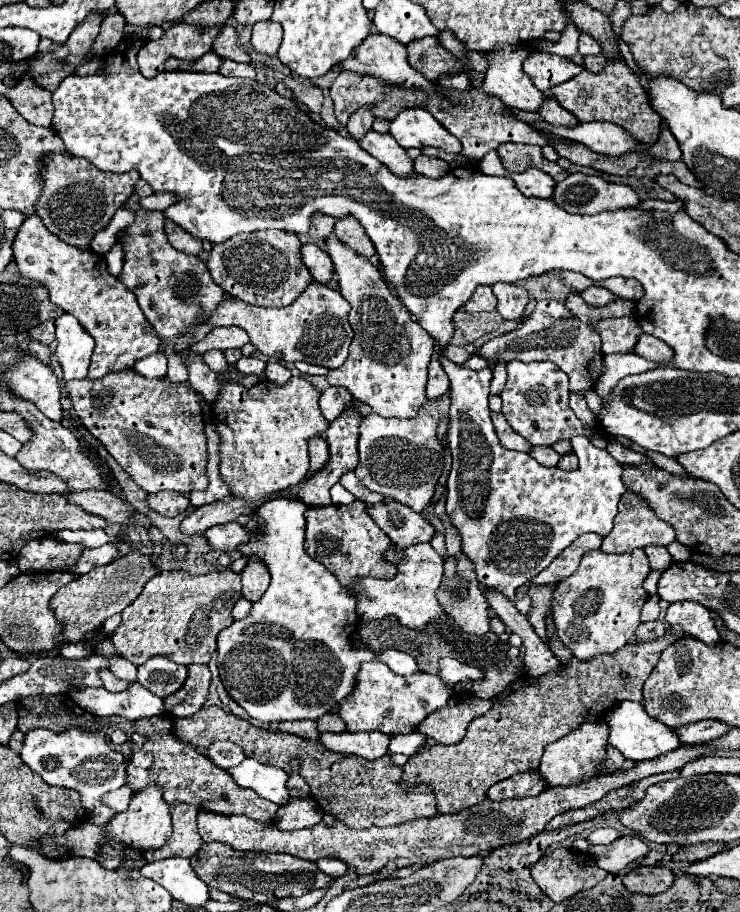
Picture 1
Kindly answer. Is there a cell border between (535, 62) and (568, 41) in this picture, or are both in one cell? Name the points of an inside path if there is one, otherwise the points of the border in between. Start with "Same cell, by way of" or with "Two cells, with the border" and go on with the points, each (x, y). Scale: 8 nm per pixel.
Two cells, with the border (533, 50), (548, 52), (549, 54), (556, 54), (570, 59), (575, 58)

